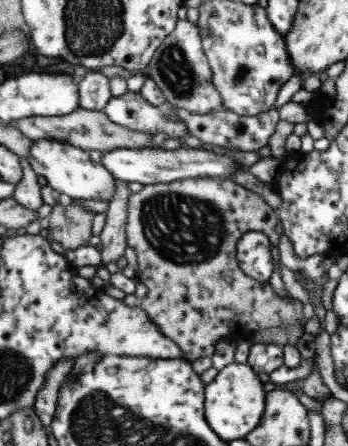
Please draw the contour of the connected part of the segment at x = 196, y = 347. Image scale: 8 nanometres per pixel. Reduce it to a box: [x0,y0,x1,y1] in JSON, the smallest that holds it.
[125,176,303,361]

